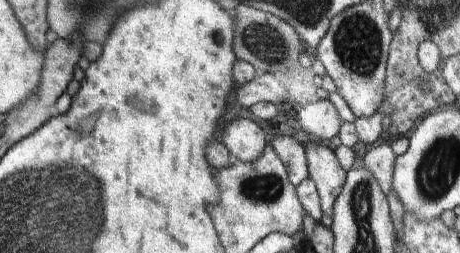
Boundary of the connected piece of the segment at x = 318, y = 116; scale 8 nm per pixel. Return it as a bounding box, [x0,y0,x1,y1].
[292,99,342,140]

